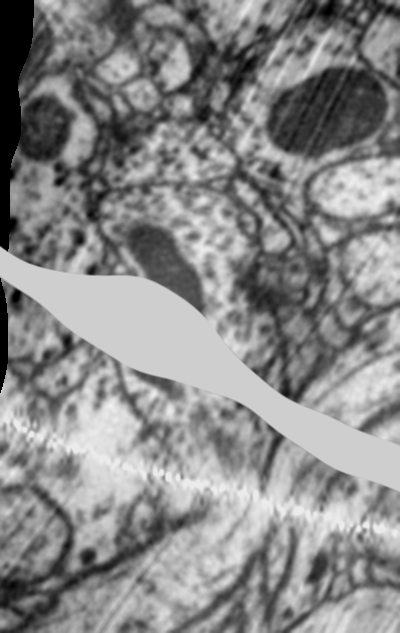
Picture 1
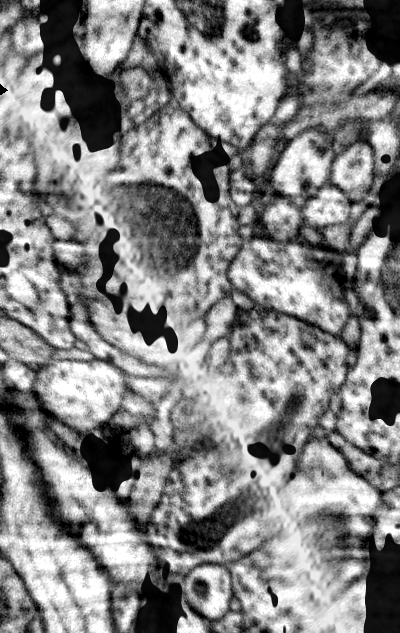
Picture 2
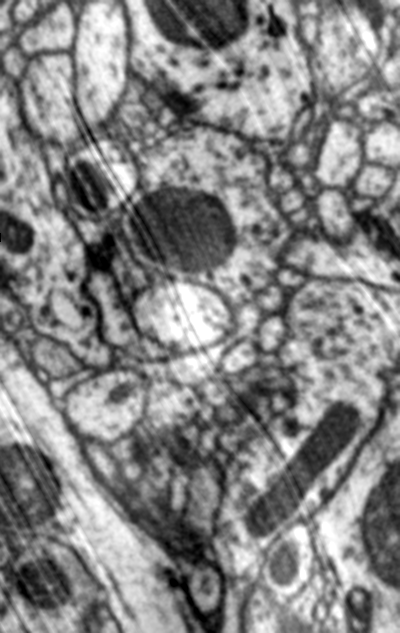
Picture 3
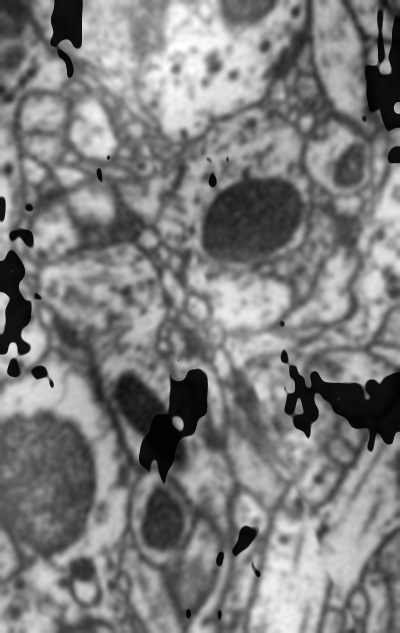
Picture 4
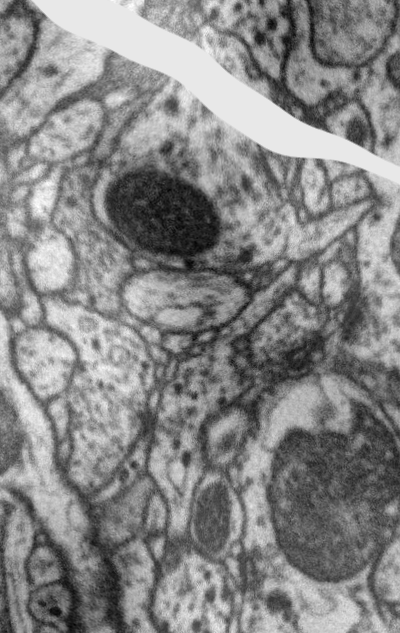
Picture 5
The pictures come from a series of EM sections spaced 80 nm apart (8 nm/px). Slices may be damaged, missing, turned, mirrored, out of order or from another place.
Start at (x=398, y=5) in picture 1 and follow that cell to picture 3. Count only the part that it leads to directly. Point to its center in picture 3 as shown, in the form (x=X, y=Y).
(x=48, y=96)

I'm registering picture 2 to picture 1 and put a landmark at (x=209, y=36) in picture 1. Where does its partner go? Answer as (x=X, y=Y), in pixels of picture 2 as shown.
(x=257, y=126)

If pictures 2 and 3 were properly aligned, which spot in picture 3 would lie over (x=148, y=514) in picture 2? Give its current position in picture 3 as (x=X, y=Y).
(x=209, y=508)

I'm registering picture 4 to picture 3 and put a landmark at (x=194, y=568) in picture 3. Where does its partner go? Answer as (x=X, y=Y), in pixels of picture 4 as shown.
(x=262, y=505)

